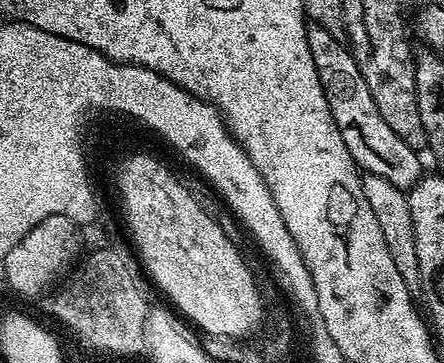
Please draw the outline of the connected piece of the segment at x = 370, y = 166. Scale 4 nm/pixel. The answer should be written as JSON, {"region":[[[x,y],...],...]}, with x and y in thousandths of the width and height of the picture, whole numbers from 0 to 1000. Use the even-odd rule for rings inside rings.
{"region":[[[705,61],[691,63],[689,102],[703,138],[703,171],[721,204],[721,237],[730,237],[730,270],[739,270],[739,303],[748,303],[757,358],[766,358],[766,380],[775,380],[788,433],[818,477],[867,490],[883,512],[908,523],[930,518],[955,482],[944,410],[919,402],[885,366],[874,336],[856,325],[856,303],[847,303],[847,281],[838,281],[838,248],[829,248],[829,226],[820,226],[820,204],[811,204],[811,182],[802,182],[802,160],[786,129],[730,83],[730,72]]]}

